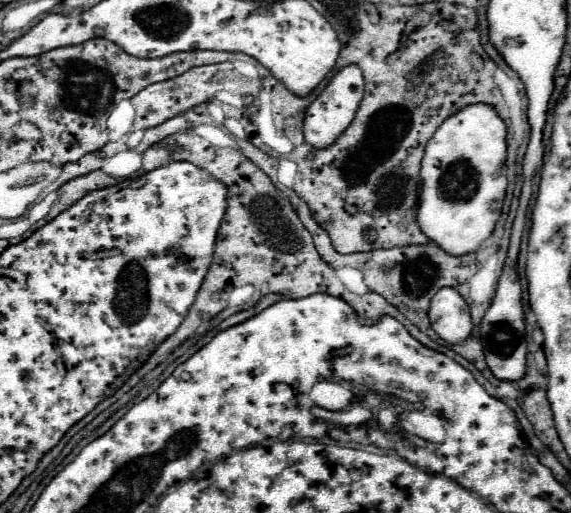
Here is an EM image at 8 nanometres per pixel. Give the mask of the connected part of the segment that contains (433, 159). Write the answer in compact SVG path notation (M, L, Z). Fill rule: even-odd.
M473 104L465 106L457 114L449 116L437 132L431 136L425 156L421 160L421 194L419 194L419 208L417 208L417 224L421 232L435 242L441 250L451 256L465 256L481 248L481 244L491 236L503 208L503 198L507 190L505 178L505 158L507 158L507 144L505 144L505 124L497 116L491 106Z

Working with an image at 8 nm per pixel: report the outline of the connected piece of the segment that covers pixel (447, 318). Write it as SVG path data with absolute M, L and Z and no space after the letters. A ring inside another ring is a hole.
M441 288L431 298L429 320L439 338L449 344L459 344L467 340L473 330L469 306L453 288Z

